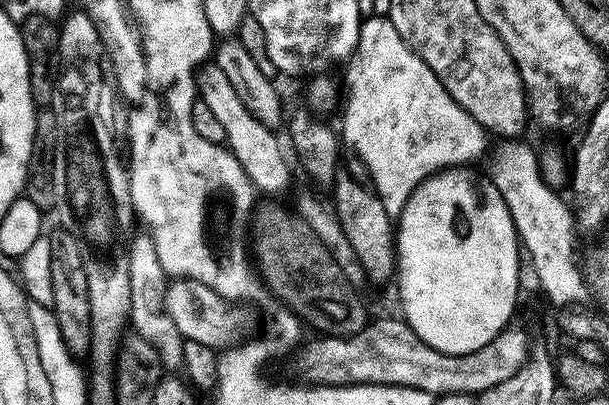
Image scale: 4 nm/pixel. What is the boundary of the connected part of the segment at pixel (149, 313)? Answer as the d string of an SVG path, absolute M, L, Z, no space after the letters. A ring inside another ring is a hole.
M134 237L131 256L131 315L130 319L146 345L152 347L160 358L162 367L169 372L178 371L183 365L184 337L166 313L166 290L169 285L167 272L159 264L157 247L150 237Z

